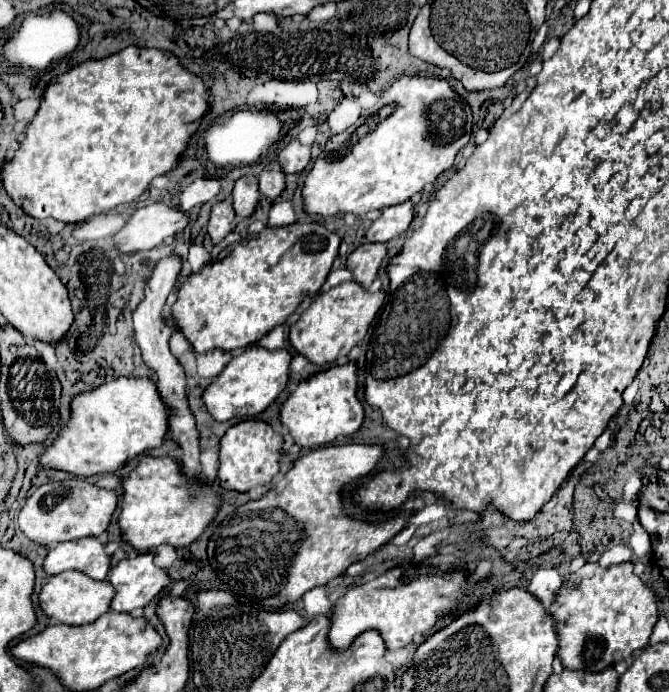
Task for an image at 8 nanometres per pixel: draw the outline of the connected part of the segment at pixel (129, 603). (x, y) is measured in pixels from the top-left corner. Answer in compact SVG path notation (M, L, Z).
M151 552L121 560L111 568L107 580L117 590L111 602L111 610L117 612L143 610L165 586L171 584L171 576L165 568L155 566Z

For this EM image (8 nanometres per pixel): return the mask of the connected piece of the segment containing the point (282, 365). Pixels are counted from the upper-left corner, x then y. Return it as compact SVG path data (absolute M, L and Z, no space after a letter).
M249 346L243 352L235 354L225 370L207 386L203 392L203 402L215 420L225 422L233 416L237 418L253 418L263 412L269 404L277 400L277 396L285 390L289 382L293 354L285 348L267 350L263 346Z

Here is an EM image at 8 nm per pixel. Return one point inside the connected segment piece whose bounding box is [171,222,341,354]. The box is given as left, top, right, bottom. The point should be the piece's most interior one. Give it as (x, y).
(230, 303)

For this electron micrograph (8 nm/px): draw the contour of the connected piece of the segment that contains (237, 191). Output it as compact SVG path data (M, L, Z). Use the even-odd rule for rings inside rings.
M243 176L233 188L233 210L237 218L249 218L259 202L257 176Z

